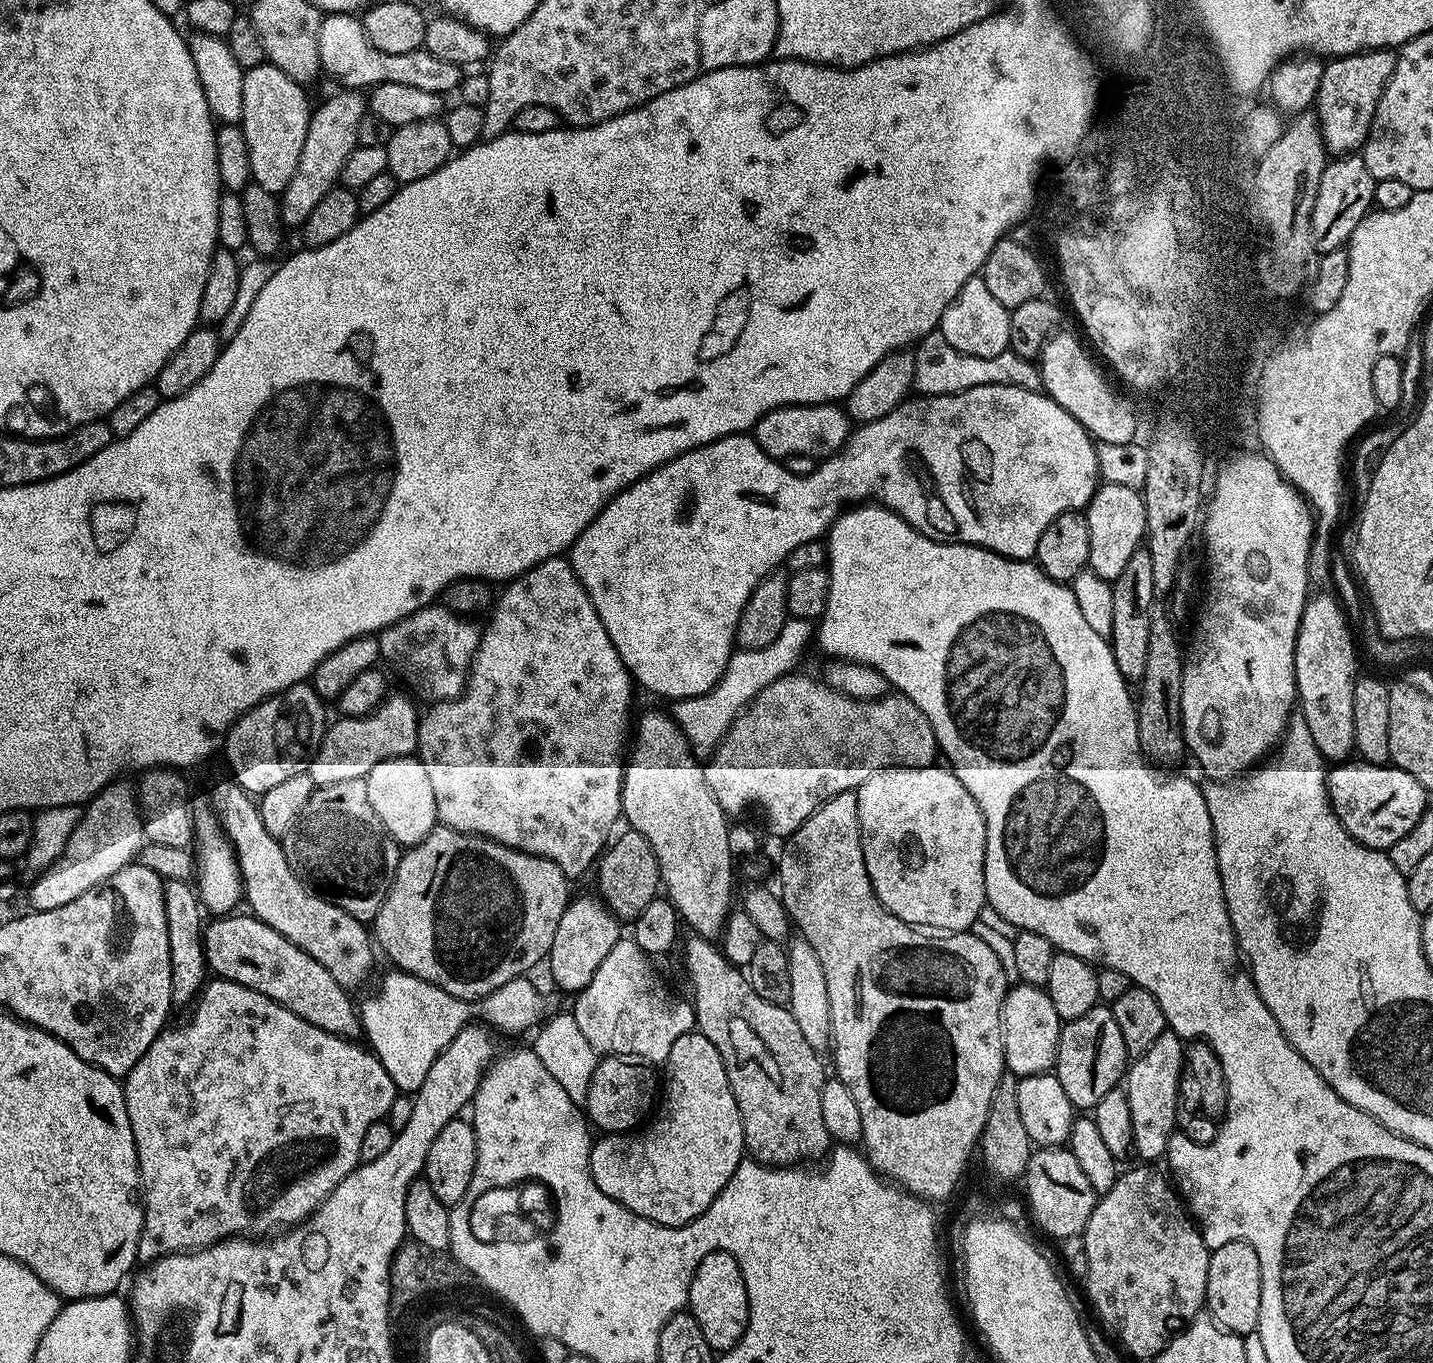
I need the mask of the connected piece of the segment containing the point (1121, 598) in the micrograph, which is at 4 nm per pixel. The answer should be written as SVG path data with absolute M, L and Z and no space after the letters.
M1141 546L1136 549L1130 562L1126 562L1126 567L1122 569L1122 574L1118 574L1118 578L1111 581L1111 585L1114 618L1110 643L1114 662L1126 681L1139 682L1146 670L1146 658L1150 650L1152 606L1157 599L1154 594L1154 565L1150 562L1147 547Z

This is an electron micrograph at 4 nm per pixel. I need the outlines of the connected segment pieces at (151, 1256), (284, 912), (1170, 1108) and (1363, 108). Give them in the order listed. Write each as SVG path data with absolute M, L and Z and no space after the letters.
M209 979L192 1010L192 1017L181 1028L165 1027L160 1036L154 1038L150 1050L138 1058L136 1065L122 1080L126 1114L130 1118L136 1143L136 1160L140 1164L144 1225L140 1227L136 1259L144 1266L161 1260L163 1256L209 1248L220 1240L240 1238L245 1234L268 1234L271 1228L287 1230L308 1219L313 1210L360 1164L360 1147L366 1130L387 1117L390 1102L394 1102L398 1094L390 1074L367 1047L359 1048L351 1039L335 1036L298 1018L298 1014L281 1008L278 1002L235 980Z
M227 779L220 780L213 786L210 808L218 817L220 826L224 829L224 835L228 837L228 841L236 852L236 861L240 867L242 896L246 904L248 900L249 906L252 907L249 908L251 915L266 926L278 930L278 934L282 934L287 940L294 942L294 946L298 946L303 952L310 954L310 958L314 958L326 970L330 970L330 978L334 978L334 982L338 982L349 990L355 990L374 970L371 958L372 940L369 929L368 932L364 929L367 928L365 921L346 914L346 910L326 902L315 892L308 891L308 887L290 870L290 866L286 862L283 843L277 837L271 836L266 830L266 826L262 826L257 801L245 792L235 779Z
M1166 1030L1162 1034L1158 1034L1154 1044L1150 1046L1150 1050L1146 1050L1146 1054L1142 1054L1142 1058L1131 1061L1130 1067L1126 1072L1126 1091L1128 1094L1128 1101L1130 1102L1130 1122L1132 1123L1132 1146L1135 1155L1140 1155L1144 1162L1156 1162L1156 1159L1163 1157L1168 1150L1168 1140L1177 1131L1176 1128L1176 1108L1178 1112L1178 1105L1181 1103L1180 1098L1180 1074L1184 1071L1184 1054L1186 1051L1185 1041L1180 1039L1180 1036L1171 1030Z
M1373 48L1350 56L1337 56L1325 63L1314 115L1329 153L1352 154L1363 145L1372 129L1372 119L1384 93L1384 85L1394 74L1396 58L1397 53L1391 48Z

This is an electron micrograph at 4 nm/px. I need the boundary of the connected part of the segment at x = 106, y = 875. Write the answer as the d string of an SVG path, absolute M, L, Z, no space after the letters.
M98 794L87 803L62 854L35 877L36 882L30 888L29 904L33 911L45 912L66 906L67 902L74 901L87 890L99 887L139 857L141 846L146 842L139 803L135 799L105 798L105 795Z

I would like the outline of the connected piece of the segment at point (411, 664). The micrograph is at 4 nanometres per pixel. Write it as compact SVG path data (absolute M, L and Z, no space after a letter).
M443 606L419 608L414 614L394 622L379 633L383 663L388 663L422 699L428 700L427 702L455 700L463 693L468 683L468 669L472 667L472 657L476 655L476 647L480 645L481 629L472 624L475 623L471 619L457 616Z

